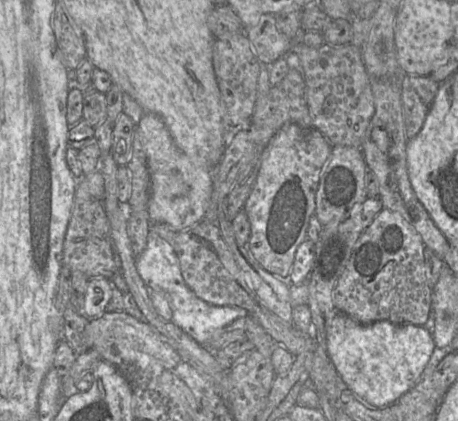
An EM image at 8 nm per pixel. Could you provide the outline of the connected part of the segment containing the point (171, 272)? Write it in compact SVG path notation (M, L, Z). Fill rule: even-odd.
M151 231L144 250L135 258L135 266L137 273L148 288L162 290L167 295L173 312L171 322L205 347L209 347L213 335L219 335L233 321L248 315L248 311L244 308L216 306L197 297L182 277L179 259L173 247Z

